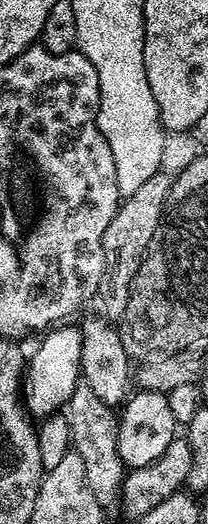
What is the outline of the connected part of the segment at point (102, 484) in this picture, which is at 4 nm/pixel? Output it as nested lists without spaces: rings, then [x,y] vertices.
[[[81,381],[71,393],[64,417],[69,422],[69,432],[73,438],[72,450],[77,451],[79,457],[83,457],[85,484],[89,486],[101,508],[116,508],[121,498],[121,483],[127,474],[127,468],[119,457],[117,448],[118,416],[112,408],[99,401],[99,397],[95,397],[95,393],[91,393],[88,385]]]

